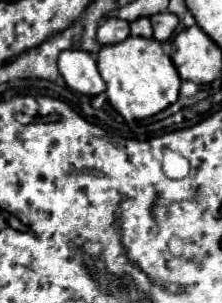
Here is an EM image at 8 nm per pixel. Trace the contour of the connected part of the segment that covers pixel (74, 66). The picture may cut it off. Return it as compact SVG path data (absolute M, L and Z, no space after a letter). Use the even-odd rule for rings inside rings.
M67 49L59 55L59 71L65 83L83 95L99 95L105 91L105 83L97 71L95 57L87 51Z

